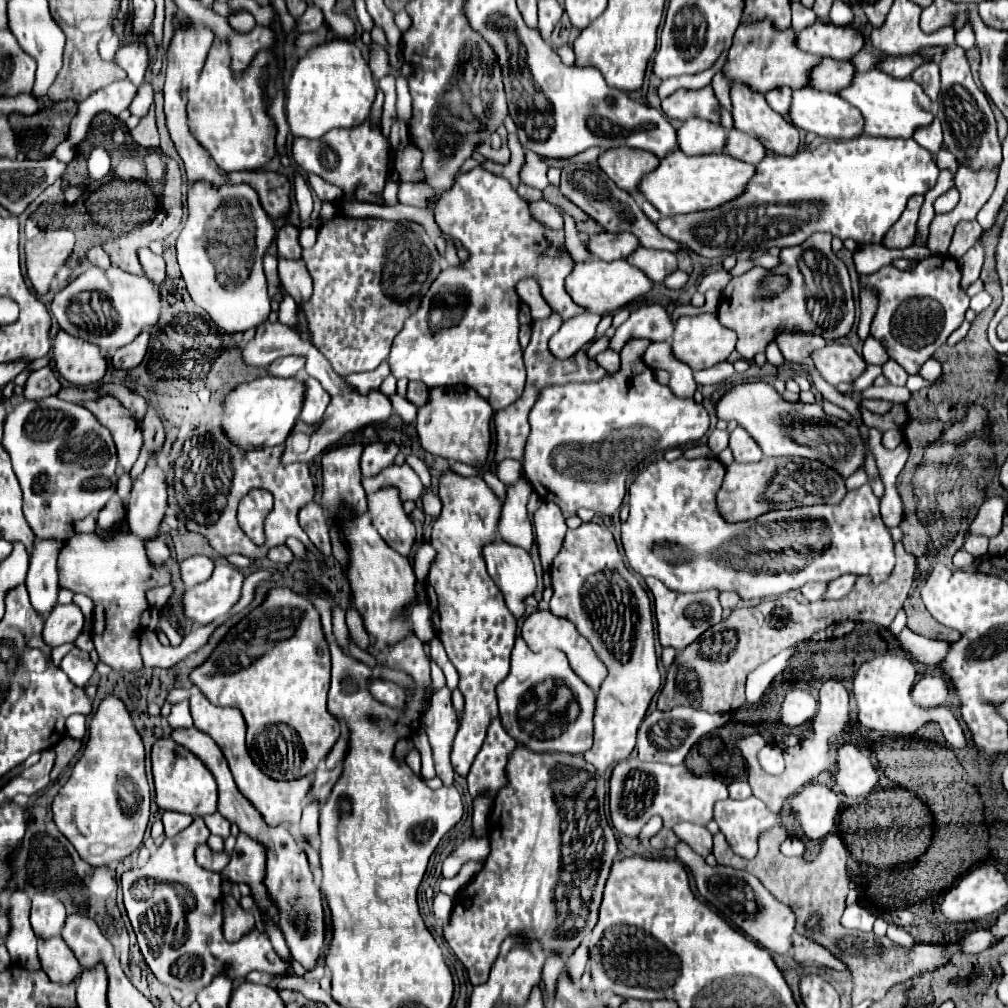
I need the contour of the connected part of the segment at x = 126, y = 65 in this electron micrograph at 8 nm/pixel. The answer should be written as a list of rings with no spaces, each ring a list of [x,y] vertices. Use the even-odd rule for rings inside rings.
[[[130,42],[128,46],[122,46],[118,50],[114,62],[126,70],[128,80],[132,84],[140,86],[144,80],[144,72],[148,68],[148,48],[144,42]]]

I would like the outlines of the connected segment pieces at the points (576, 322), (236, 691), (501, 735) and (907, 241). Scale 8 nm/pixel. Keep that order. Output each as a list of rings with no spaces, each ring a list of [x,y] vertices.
[[[578,314],[570,320],[566,320],[566,324],[562,324],[562,328],[550,338],[550,354],[554,354],[554,358],[570,358],[574,356],[586,342],[590,342],[594,338],[596,326],[600,322],[598,314]]]
[[[286,586],[270,590],[266,602],[228,632],[210,660],[190,674],[190,680],[214,706],[234,706],[242,712],[248,724],[248,750],[254,762],[276,780],[312,774],[340,736],[340,722],[326,706],[330,688],[330,648],[322,632],[320,614],[308,596]]]
[[[494,718],[488,728],[486,742],[482,744],[468,772],[468,790],[472,796],[476,796],[478,790],[484,788],[488,794],[494,796],[496,790],[506,784],[506,762],[508,762],[508,754],[514,748],[516,742],[506,734],[500,720]]]
[[[912,196],[908,206],[906,206],[906,210],[904,210],[904,214],[888,230],[888,234],[886,234],[882,244],[888,246],[888,248],[908,248],[908,246],[912,246],[920,208],[922,208],[922,196]]]

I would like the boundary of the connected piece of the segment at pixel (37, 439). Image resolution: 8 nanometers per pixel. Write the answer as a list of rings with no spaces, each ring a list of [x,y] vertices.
[[[48,396],[44,400],[24,400],[16,404],[4,420],[2,446],[12,458],[14,472],[24,492],[24,516],[38,538],[68,540],[70,536],[74,536],[72,524],[94,514],[96,510],[102,510],[110,496],[116,492],[118,460],[112,434],[84,406],[60,400],[58,396]]]

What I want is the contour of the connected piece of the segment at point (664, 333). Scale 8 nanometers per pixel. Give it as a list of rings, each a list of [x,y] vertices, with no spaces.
[[[650,304],[650,306],[638,308],[636,312],[630,314],[630,318],[610,338],[608,348],[620,352],[622,346],[626,346],[626,342],[630,342],[634,338],[670,342],[672,332],[674,332],[674,328],[672,328],[672,322],[670,322],[670,316],[666,314],[666,310],[658,304]]]

